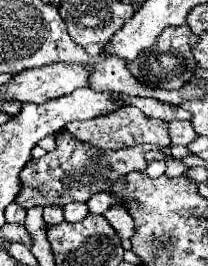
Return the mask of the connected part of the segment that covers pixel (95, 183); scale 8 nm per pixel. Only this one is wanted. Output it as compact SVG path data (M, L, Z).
M68 132L64 136L56 138L58 148L54 152L48 152L46 156L38 160L30 160L24 170L20 172L22 178L22 192L18 194L16 202L24 208L32 206L66 206L70 202L86 202L96 192L108 192L108 186L132 171L144 171L148 166L144 154L150 150L162 150L152 144L140 144L124 150L100 150L88 142L74 140Z

